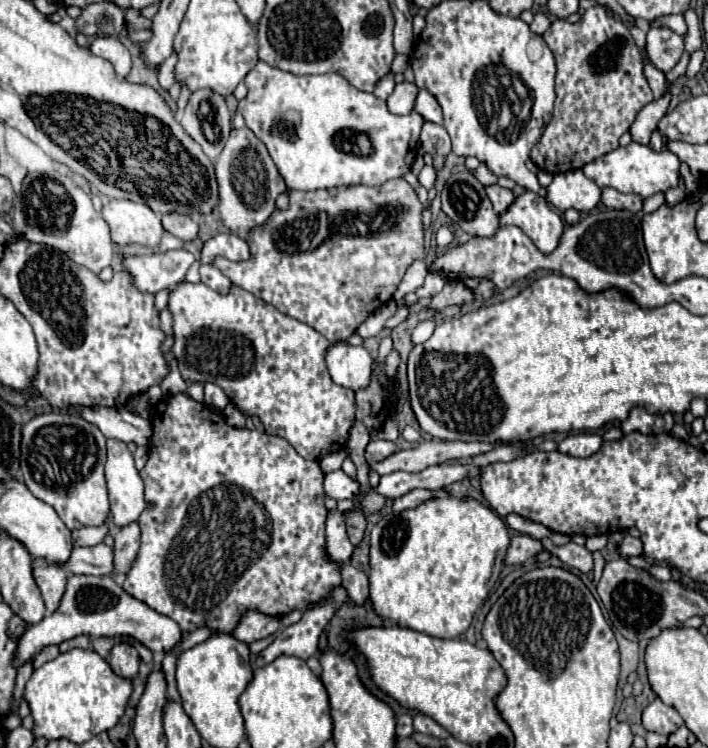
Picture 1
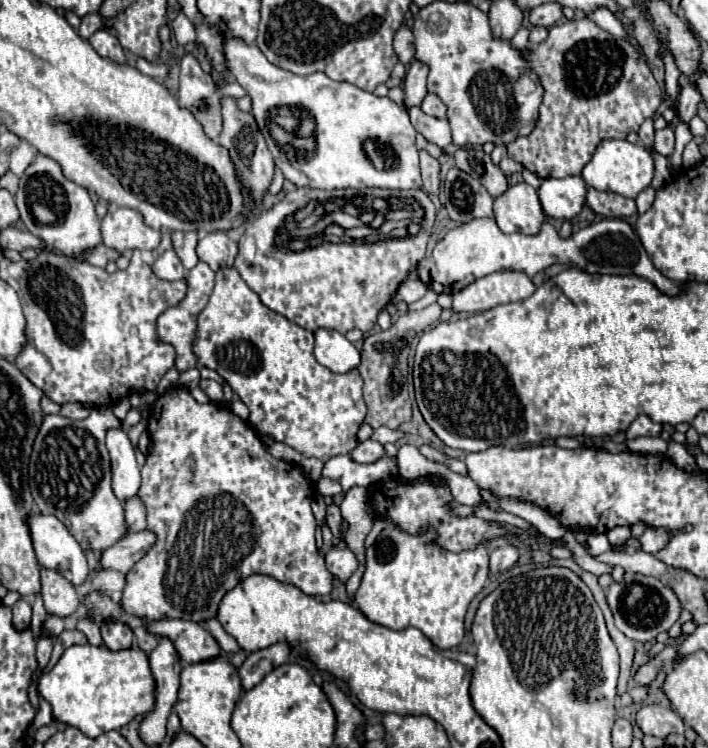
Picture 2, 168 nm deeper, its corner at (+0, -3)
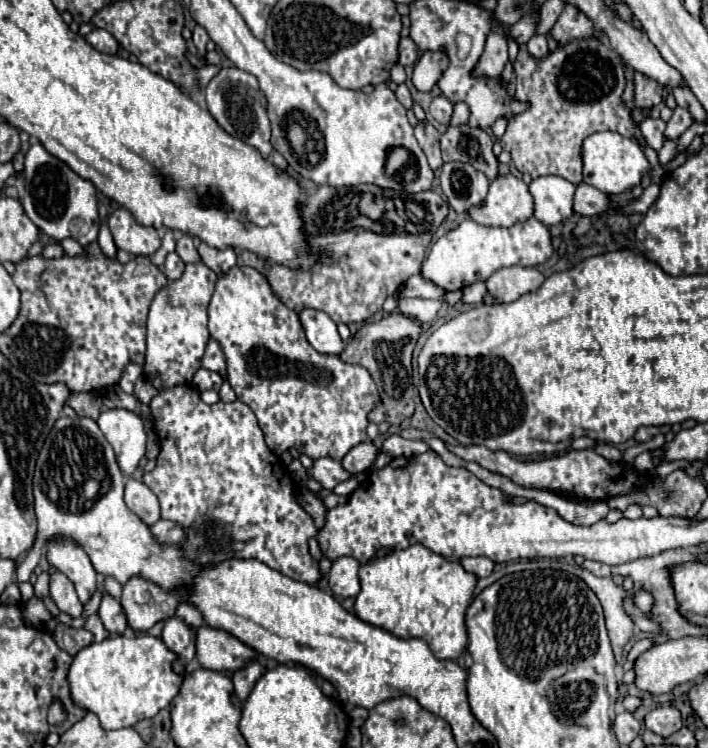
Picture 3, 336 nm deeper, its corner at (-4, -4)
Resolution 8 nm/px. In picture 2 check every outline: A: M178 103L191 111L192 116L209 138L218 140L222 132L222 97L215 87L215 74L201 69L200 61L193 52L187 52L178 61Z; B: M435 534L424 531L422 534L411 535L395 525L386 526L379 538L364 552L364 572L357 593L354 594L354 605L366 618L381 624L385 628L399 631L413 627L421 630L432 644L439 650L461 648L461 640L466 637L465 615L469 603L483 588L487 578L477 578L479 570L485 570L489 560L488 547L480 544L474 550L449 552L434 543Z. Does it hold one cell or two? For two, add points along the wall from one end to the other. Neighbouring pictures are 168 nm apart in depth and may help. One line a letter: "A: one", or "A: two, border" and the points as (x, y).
A: one
B: one

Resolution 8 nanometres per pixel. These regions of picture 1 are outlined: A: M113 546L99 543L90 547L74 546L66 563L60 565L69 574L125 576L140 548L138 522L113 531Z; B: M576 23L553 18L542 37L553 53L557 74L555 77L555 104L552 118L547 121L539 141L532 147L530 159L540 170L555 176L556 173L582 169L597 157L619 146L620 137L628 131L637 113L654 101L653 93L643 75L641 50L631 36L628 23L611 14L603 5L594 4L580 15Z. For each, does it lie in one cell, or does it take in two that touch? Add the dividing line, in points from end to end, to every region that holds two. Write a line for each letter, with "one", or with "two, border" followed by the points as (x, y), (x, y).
A: two, border (112, 546), (113, 560), (114, 573)
B: one

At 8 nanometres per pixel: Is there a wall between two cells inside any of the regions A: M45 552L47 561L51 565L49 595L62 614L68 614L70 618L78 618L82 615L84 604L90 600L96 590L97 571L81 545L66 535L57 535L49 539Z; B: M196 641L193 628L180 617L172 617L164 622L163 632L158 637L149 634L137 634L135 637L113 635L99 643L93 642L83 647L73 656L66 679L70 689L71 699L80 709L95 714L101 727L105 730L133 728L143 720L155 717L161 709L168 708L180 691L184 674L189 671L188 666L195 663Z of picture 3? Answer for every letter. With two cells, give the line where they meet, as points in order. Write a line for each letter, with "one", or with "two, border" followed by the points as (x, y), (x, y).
A: two, border (51, 569), (59, 570), (71, 581), (79, 600), (83, 604)
B: two, border (159, 638), (175, 655), (175, 658), (170, 663), (170, 667), (177, 674), (183, 676)

